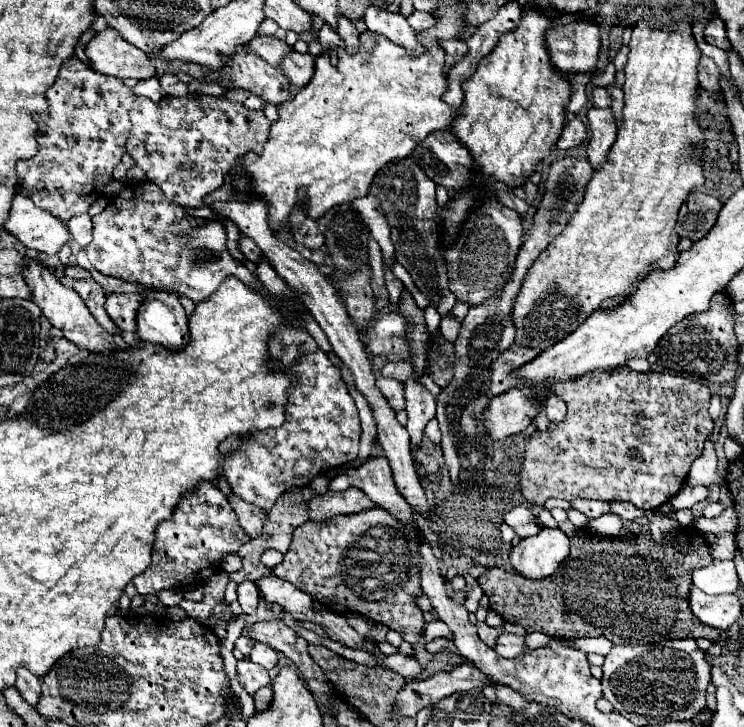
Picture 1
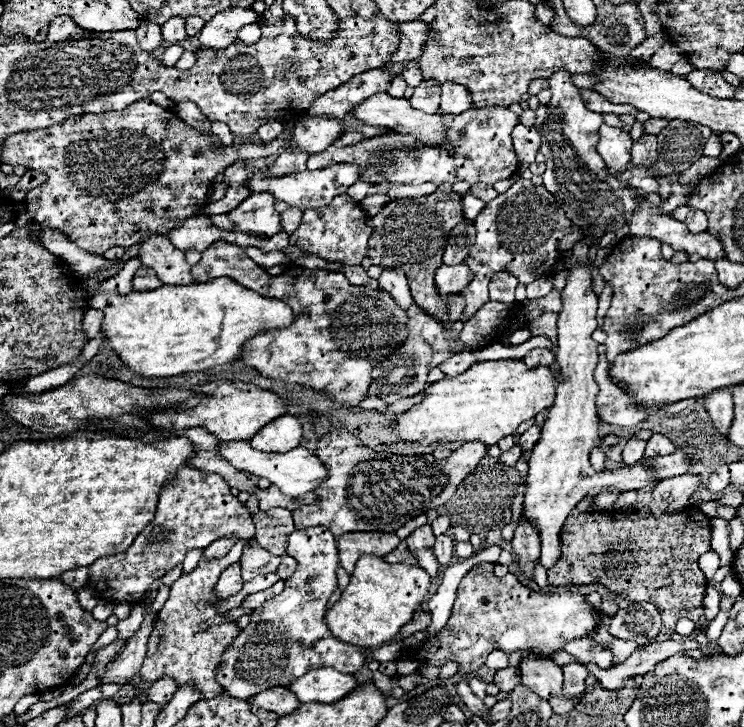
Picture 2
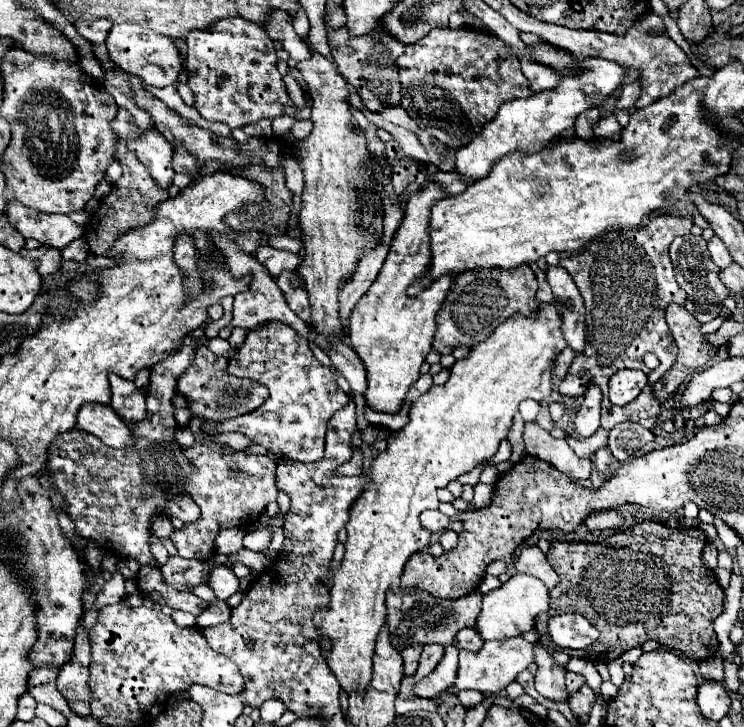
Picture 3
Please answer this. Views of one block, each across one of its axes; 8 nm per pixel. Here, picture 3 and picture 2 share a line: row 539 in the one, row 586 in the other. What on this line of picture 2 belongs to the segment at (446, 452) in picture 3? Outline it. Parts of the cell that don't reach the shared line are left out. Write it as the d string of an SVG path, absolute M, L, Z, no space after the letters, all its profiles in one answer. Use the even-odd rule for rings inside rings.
M364 554L350 576L350 584L340 600L326 612L326 624L332 634L348 644L358 646L382 646L392 640L402 626L406 626L414 610L430 596L430 576L426 570L408 564L388 564L382 558Z

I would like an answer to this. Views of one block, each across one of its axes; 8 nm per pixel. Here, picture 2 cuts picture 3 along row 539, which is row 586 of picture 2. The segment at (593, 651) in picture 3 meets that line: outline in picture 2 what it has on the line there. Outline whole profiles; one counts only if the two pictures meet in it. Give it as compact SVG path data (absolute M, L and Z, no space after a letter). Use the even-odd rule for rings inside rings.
M646 506L632 512L578 512L574 510L566 524L562 526L562 556L548 570L548 582L560 584L606 584L608 592L620 592L632 602L652 602L662 614L662 636L674 632L676 620L686 616L694 620L696 626L706 626L708 620L702 608L702 598L706 592L706 578L698 568L698 558L710 550L710 518L698 510L698 506L688 506L676 514L652 516Z

